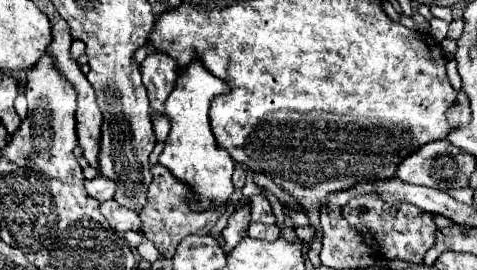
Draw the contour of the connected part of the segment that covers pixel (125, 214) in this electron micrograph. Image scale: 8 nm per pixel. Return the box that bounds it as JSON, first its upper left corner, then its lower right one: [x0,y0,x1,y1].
[100,200,142,232]

